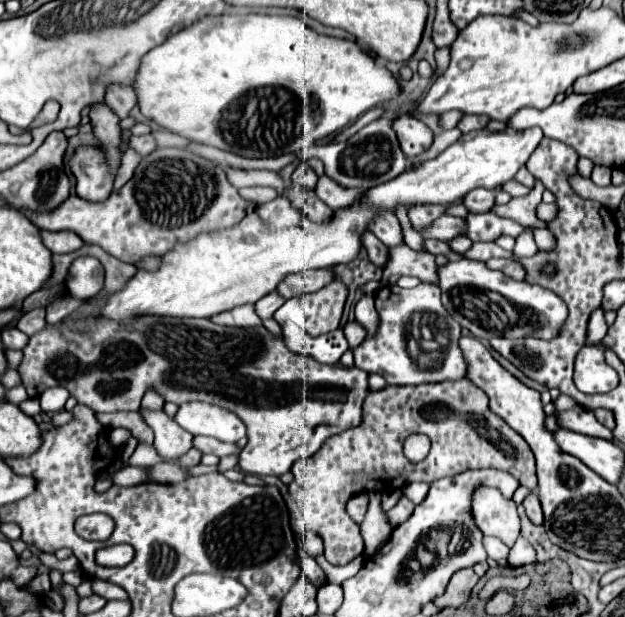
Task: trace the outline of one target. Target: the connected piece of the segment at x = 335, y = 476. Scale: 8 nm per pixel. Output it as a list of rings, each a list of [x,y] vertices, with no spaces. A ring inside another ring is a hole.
[[[460,379],[416,387],[386,385],[382,391],[368,391],[358,427],[332,435],[312,457],[296,461],[290,493],[297,505],[287,485],[279,479],[274,483],[290,511],[296,534],[303,535],[305,528],[312,528],[324,541],[324,557],[332,565],[346,565],[364,551],[360,525],[346,513],[346,503],[352,495],[364,491],[396,491],[412,481],[432,483],[466,469],[486,467],[514,475],[530,491],[538,487],[534,455],[528,443],[502,417],[490,411],[480,387],[474,387],[470,379]],[[412,433],[424,433],[432,441],[428,457],[420,463],[410,463],[402,453],[404,439]]]

